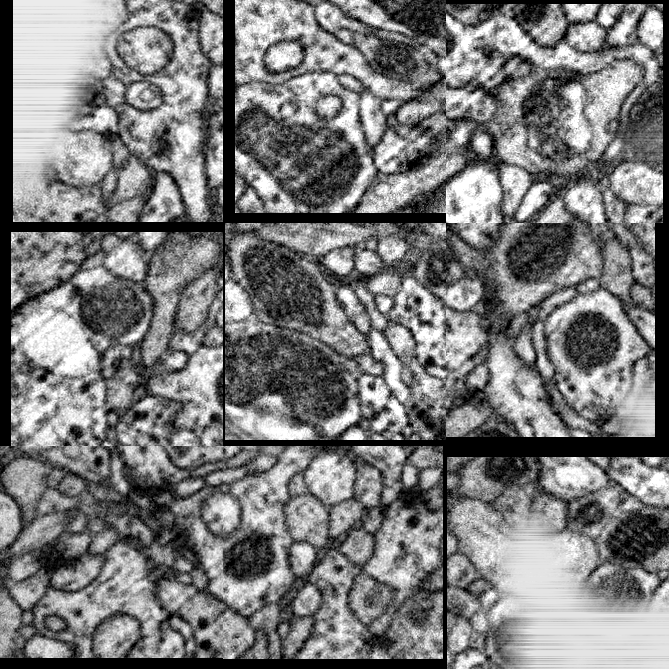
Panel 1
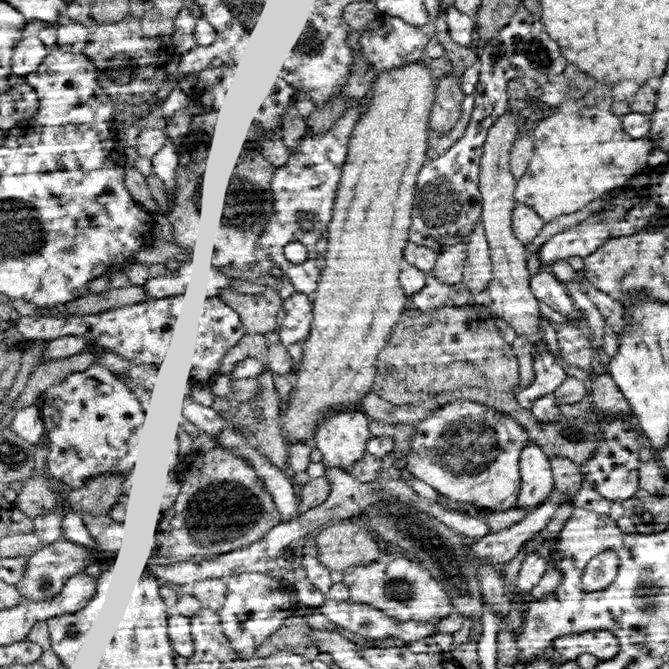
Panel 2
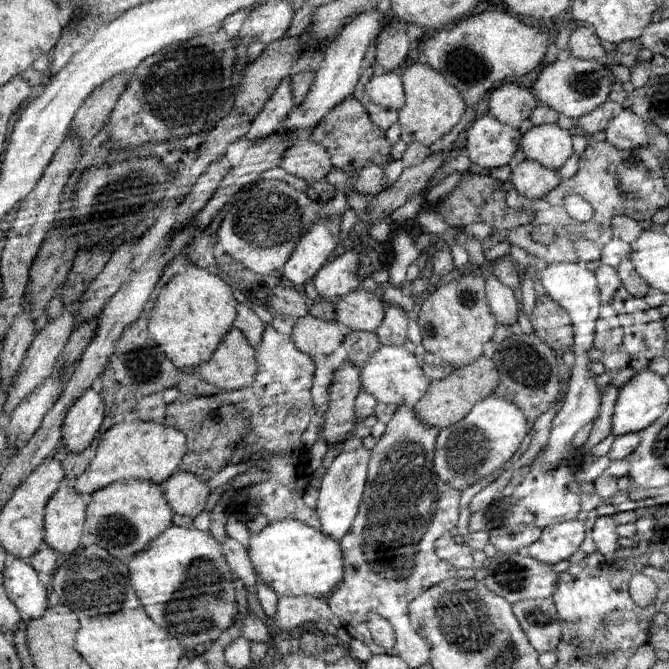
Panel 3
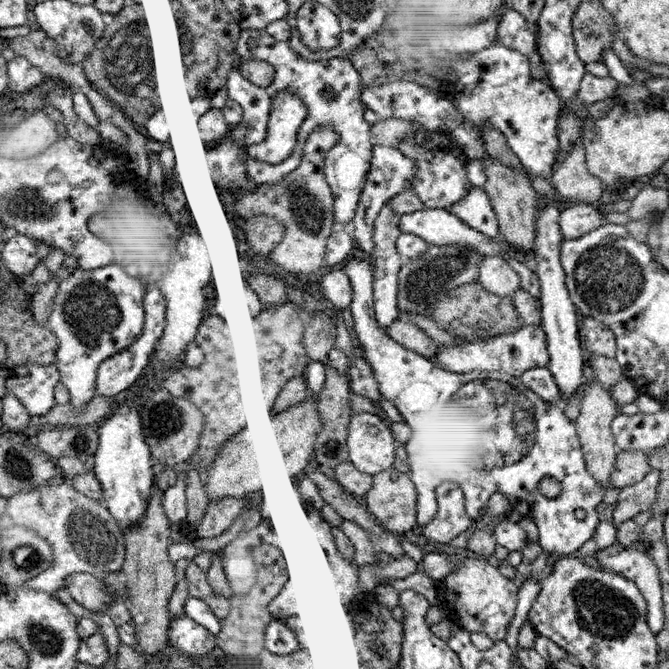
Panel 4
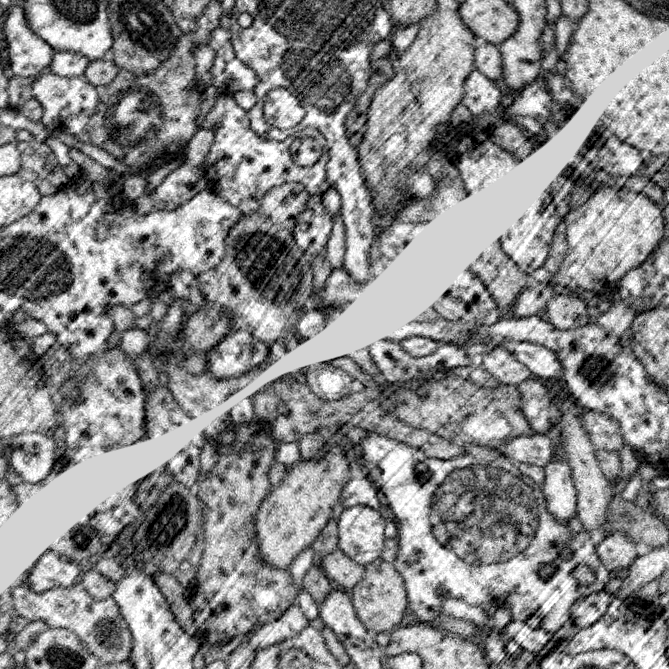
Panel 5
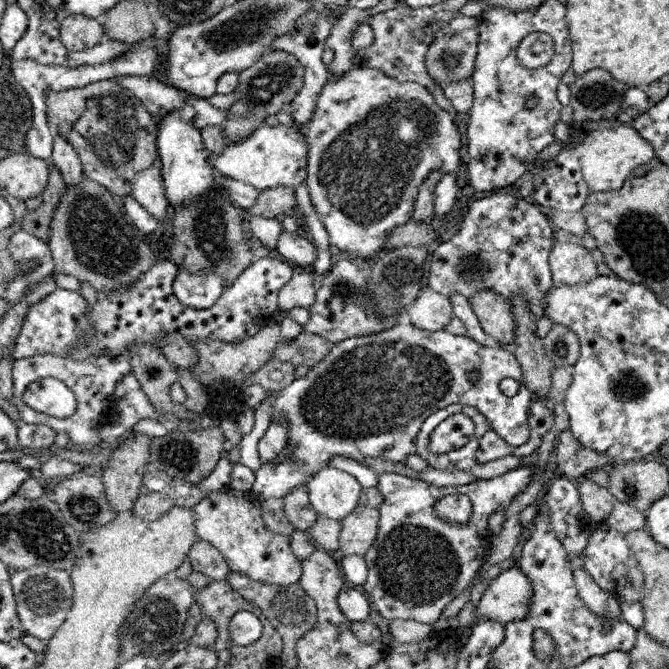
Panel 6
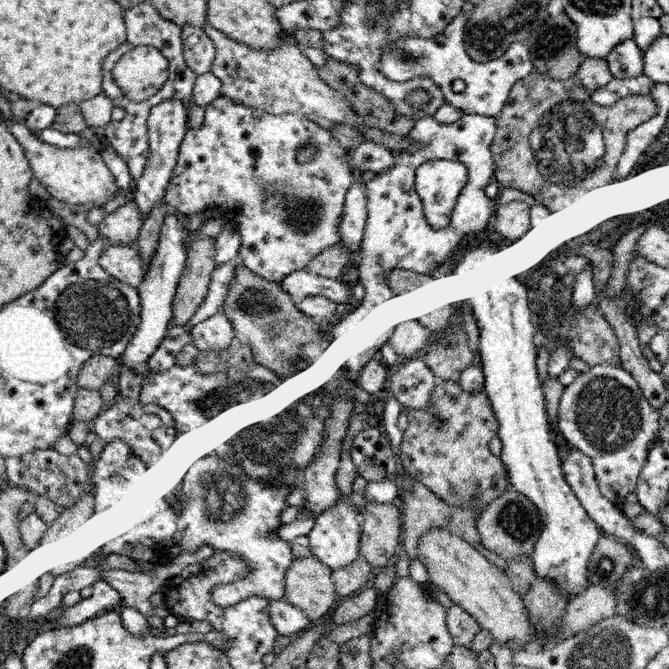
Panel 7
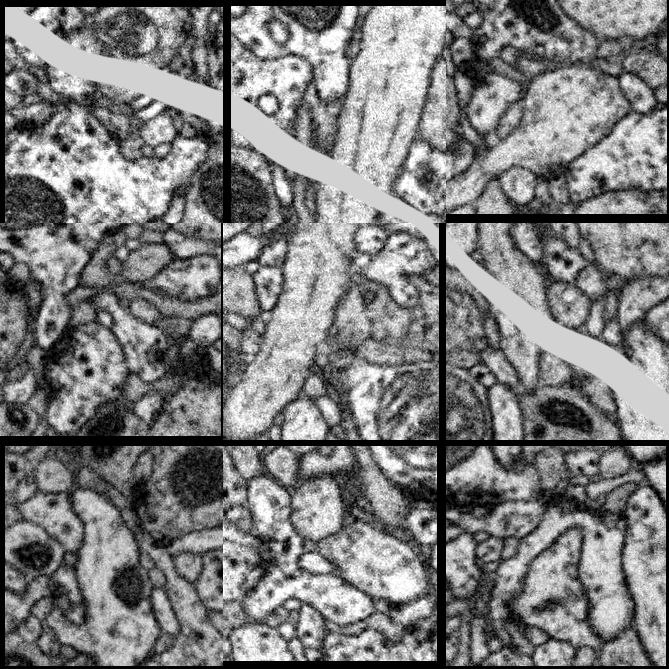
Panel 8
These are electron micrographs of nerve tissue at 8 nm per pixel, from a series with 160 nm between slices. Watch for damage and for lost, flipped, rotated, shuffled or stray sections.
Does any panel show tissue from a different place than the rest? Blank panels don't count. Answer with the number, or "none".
3

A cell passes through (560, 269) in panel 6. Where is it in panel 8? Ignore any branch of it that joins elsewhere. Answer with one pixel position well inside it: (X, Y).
(519, 185)

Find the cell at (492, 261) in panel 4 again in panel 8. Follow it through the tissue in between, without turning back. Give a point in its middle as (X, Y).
(460, 231)

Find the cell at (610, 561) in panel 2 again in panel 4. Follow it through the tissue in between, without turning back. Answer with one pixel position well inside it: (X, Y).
(594, 614)

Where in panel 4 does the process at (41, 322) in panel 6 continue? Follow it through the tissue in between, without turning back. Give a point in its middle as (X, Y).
(97, 314)

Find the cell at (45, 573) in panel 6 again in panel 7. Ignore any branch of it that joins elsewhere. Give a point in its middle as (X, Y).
(606, 659)

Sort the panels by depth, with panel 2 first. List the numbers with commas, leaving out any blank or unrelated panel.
2, 8, 5, 4, 7, 1, 6

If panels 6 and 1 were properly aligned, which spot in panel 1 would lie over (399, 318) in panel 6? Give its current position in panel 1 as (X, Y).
(270, 312)

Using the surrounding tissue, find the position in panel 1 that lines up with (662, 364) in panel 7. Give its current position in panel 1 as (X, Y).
(642, 290)

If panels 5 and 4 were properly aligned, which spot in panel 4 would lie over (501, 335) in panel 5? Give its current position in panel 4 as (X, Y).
(508, 239)

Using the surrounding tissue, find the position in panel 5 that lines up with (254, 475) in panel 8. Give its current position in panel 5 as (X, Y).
(315, 578)

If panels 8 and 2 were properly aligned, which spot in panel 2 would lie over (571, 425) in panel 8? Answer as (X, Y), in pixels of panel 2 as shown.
(598, 445)

